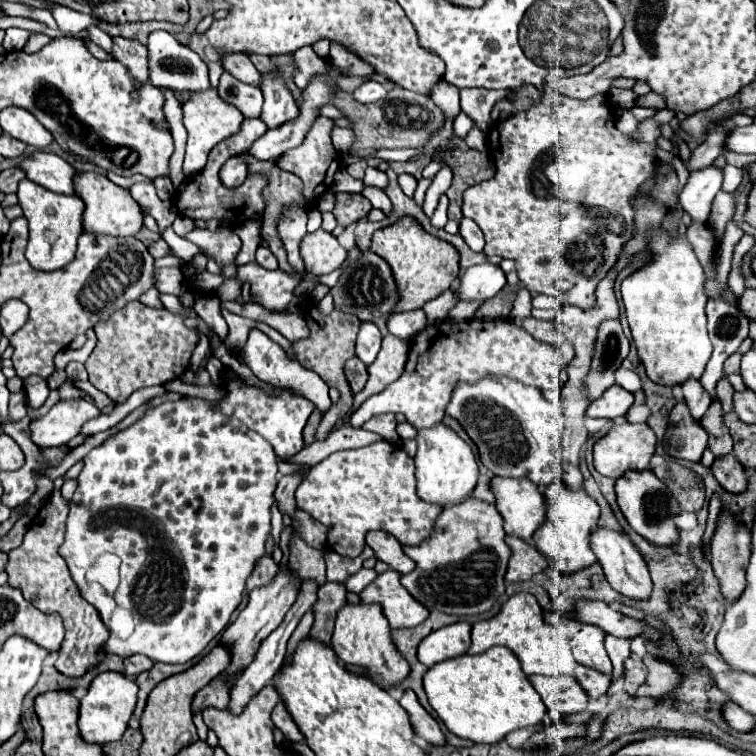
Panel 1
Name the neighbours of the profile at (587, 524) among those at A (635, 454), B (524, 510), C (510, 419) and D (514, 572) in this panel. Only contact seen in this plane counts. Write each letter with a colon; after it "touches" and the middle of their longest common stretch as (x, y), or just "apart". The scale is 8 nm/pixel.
A: apart
B: touches (544, 513)
C: touches (551, 483)
D: touches (541, 554)

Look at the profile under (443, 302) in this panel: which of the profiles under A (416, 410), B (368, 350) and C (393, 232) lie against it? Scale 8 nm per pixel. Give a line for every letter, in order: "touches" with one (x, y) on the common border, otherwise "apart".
A: touches (436, 321)
B: apart
C: touches (437, 296)

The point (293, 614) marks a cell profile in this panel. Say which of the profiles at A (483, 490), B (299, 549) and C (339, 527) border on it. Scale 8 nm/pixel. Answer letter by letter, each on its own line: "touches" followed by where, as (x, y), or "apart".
A: apart
B: touches (311, 578)
C: apart

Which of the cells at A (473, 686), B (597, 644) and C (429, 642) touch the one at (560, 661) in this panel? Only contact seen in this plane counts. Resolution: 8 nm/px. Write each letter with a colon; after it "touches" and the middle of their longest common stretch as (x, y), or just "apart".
A: touches (509, 649)
B: touches (573, 654)
C: touches (470, 638)

